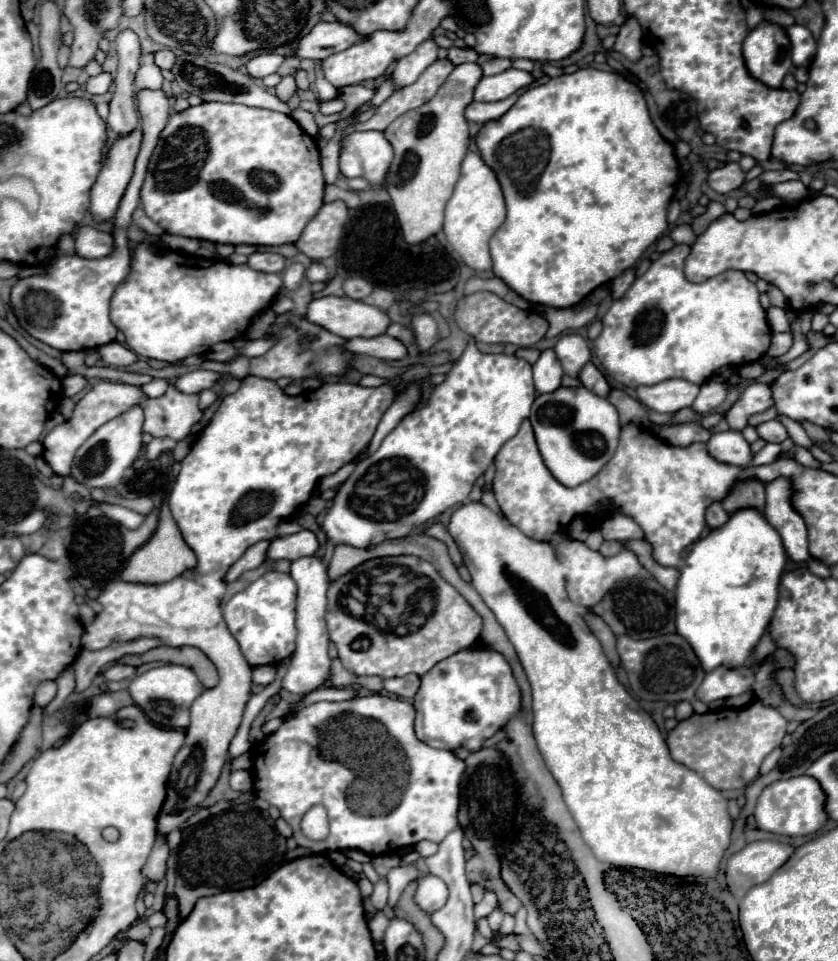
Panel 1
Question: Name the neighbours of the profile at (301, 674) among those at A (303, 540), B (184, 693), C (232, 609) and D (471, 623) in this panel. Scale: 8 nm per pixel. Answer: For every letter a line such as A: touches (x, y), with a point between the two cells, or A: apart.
A: touches (302, 557)
B: apart
C: touches (295, 610)
D: touches (326, 624)

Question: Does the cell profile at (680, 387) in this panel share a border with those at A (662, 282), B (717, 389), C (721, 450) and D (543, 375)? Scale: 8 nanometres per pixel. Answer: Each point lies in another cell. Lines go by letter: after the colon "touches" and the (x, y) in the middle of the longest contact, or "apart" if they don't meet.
A: touches (668, 379)
B: touches (695, 396)
C: apart
D: apart

